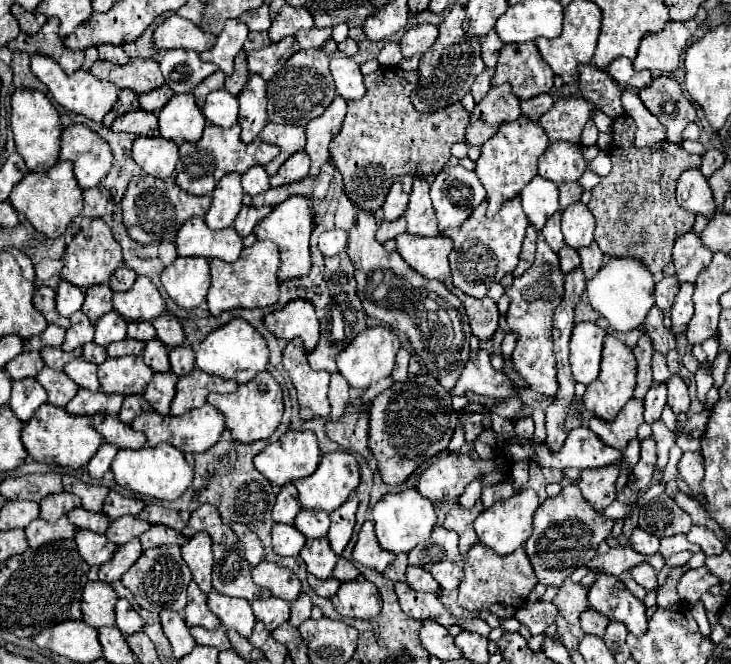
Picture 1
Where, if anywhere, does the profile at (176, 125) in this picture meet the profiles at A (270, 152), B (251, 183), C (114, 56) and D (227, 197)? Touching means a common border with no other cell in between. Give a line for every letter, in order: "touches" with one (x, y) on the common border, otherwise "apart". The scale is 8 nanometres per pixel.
A: touches (194, 141)
B: apart
C: apart
D: apart

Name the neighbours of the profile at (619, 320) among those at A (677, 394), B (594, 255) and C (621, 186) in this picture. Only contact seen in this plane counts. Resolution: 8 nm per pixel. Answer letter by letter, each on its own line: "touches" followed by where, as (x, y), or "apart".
A: apart
B: touches (597, 271)
C: touches (636, 259)

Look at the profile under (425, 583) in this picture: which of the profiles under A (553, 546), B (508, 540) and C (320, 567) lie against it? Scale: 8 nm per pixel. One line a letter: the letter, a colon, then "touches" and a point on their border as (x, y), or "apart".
A: apart
B: apart
C: apart

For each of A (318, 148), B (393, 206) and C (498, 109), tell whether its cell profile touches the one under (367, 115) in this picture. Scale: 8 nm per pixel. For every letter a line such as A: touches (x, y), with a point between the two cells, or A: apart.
A: touches (339, 133)
B: touches (391, 185)
C: touches (465, 127)

